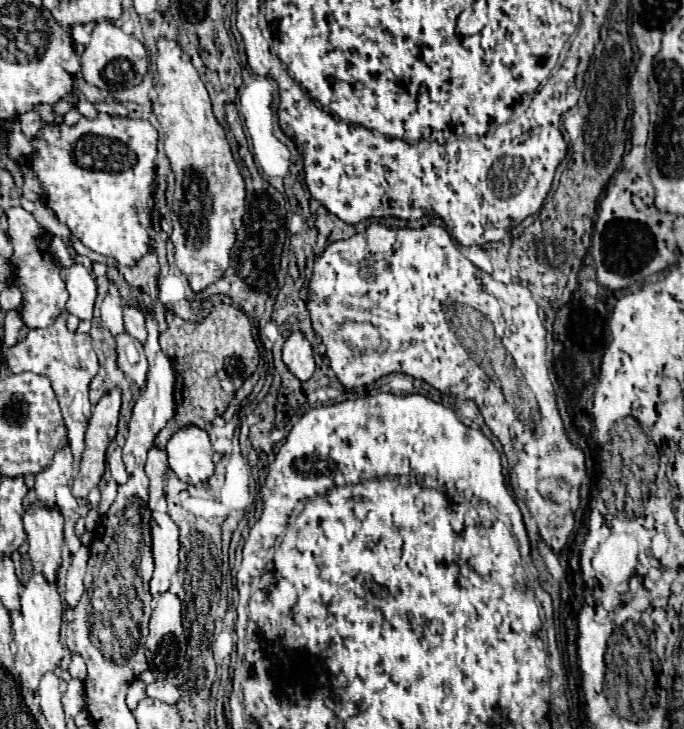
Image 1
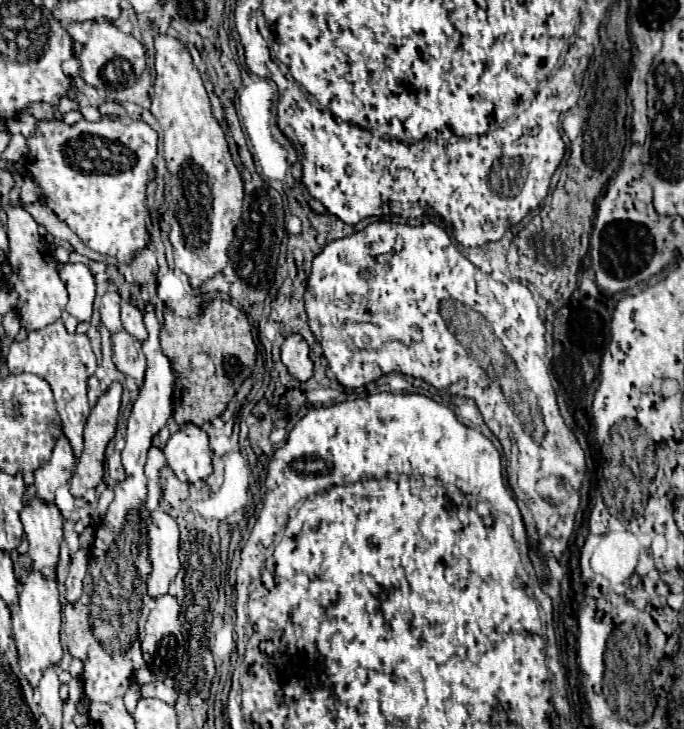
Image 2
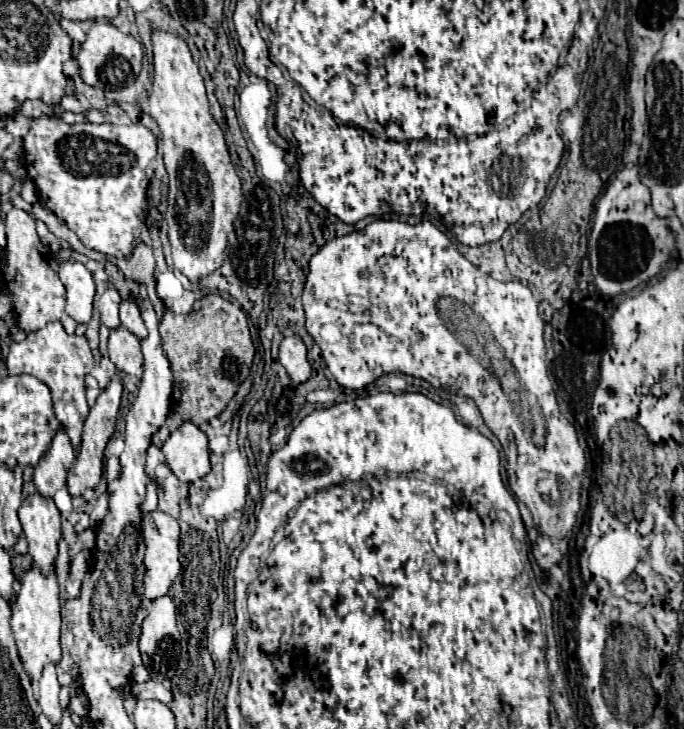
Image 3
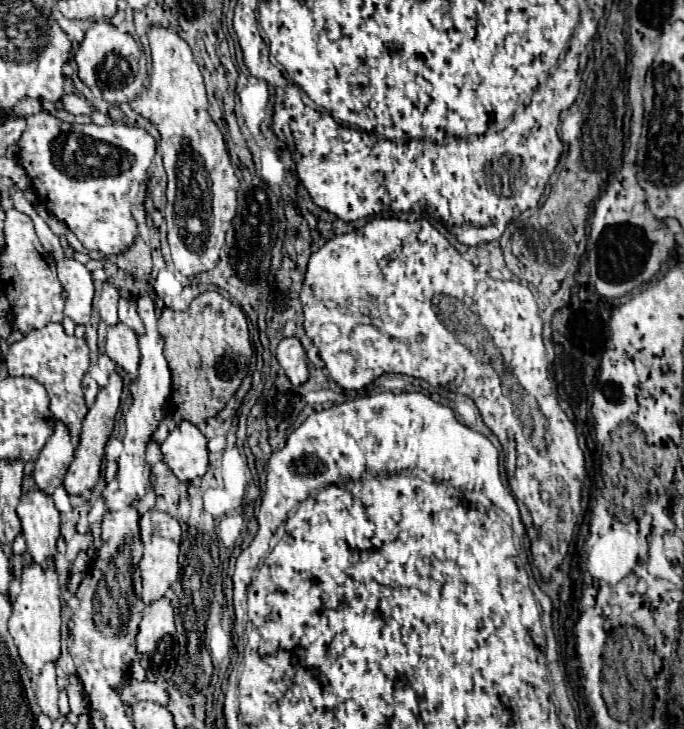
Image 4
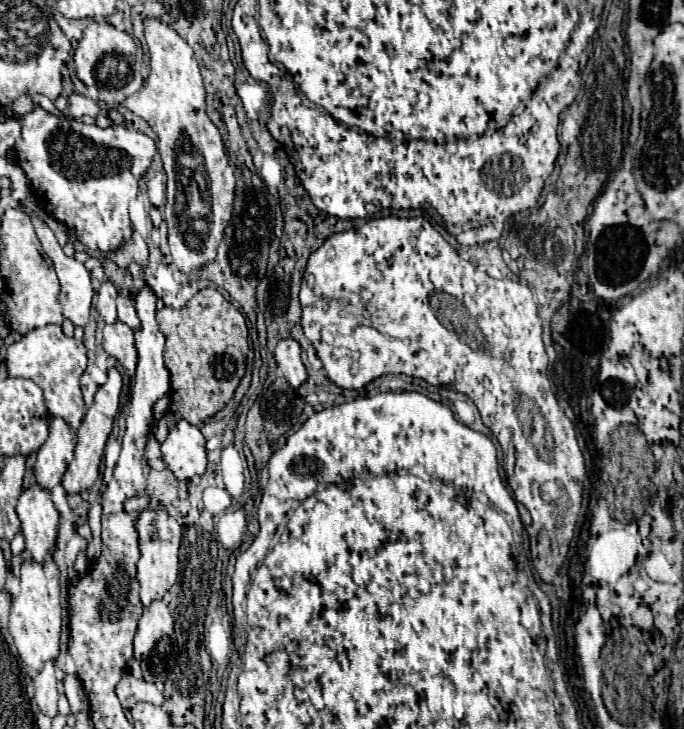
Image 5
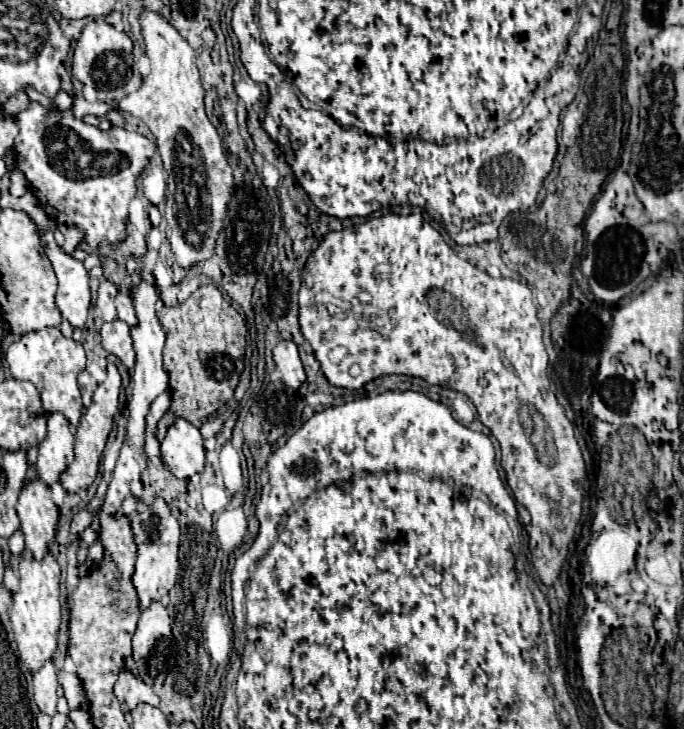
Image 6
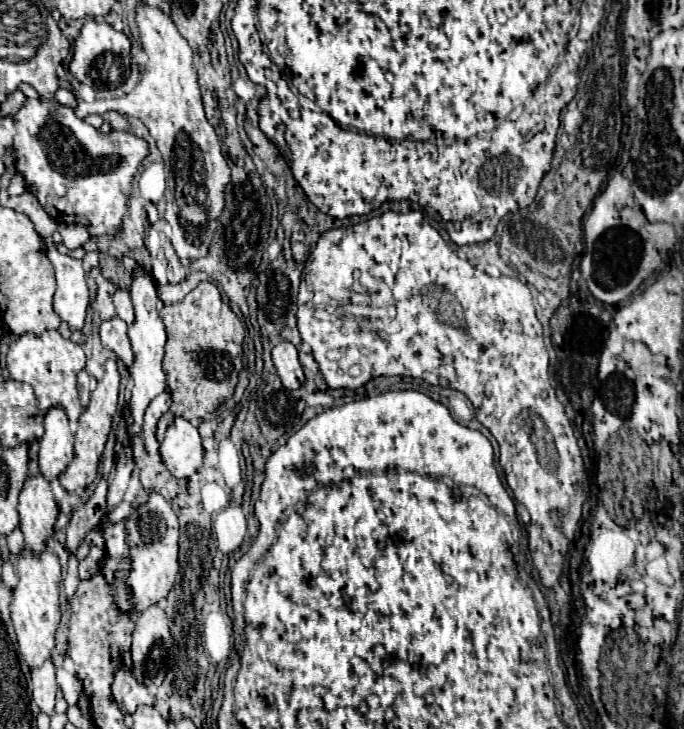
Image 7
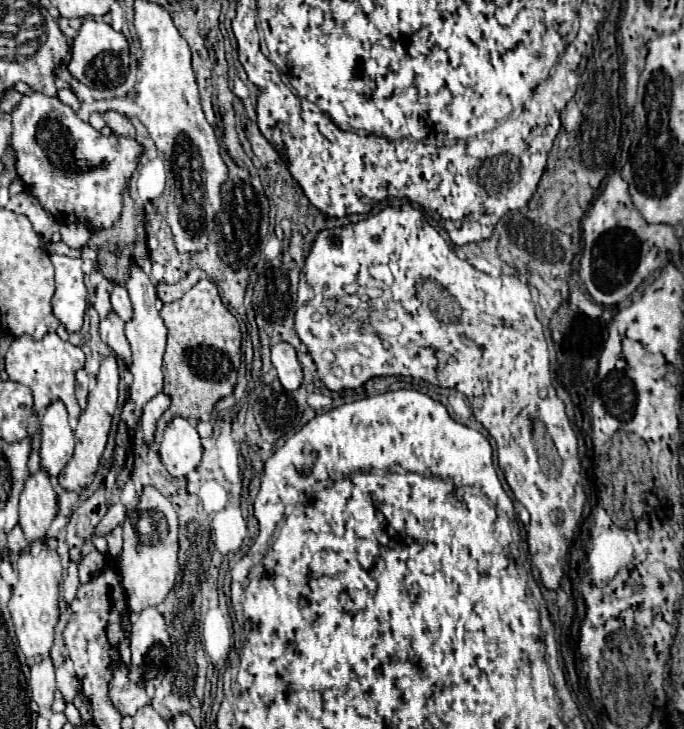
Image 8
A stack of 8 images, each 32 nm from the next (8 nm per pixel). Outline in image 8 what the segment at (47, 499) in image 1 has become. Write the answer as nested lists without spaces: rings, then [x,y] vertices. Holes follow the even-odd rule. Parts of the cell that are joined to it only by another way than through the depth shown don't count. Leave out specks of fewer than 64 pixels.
[[[60,400],[52,402],[42,418],[40,468],[56,478],[74,454],[74,434],[68,426],[68,414]]]

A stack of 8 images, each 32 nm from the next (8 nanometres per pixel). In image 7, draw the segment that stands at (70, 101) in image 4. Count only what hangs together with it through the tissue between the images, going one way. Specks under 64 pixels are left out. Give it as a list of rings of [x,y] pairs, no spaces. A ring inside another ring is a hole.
[[[140,4],[136,22],[144,52],[148,54],[148,70],[142,84],[138,84],[136,90],[126,98],[96,100],[92,104],[78,100],[74,112],[78,118],[86,118],[88,114],[102,116],[108,110],[116,110],[120,114],[136,116],[146,124],[168,170],[166,222],[172,228],[170,242],[180,264],[186,266],[192,260],[206,256],[210,250],[224,210],[224,194],[226,186],[230,184],[230,166],[222,156],[220,138],[204,116],[198,74],[192,64],[192,48],[180,36],[172,20],[158,8]]]

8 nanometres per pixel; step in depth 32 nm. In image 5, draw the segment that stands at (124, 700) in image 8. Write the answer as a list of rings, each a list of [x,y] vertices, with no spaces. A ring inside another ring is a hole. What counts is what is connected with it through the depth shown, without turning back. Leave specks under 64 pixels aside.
[[[132,674],[122,676],[120,684],[116,686],[116,694],[126,710],[136,702],[152,702],[156,706],[164,704],[162,690],[158,690],[154,684],[148,684],[146,680],[136,680]]]

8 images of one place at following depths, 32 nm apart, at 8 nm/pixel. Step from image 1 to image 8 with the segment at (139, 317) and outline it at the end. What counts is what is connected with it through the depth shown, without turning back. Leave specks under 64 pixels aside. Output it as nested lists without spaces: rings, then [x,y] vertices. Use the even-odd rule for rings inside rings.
[[[116,286],[114,292],[112,292],[112,296],[110,296],[110,300],[112,300],[114,312],[116,312],[124,322],[128,322],[128,320],[132,318],[132,304],[130,304],[130,298],[128,298],[126,288]]]

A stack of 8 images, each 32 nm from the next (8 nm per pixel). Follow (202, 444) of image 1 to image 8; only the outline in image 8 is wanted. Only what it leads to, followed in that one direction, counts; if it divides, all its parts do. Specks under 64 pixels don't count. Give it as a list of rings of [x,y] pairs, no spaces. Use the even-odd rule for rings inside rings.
[[[174,418],[166,426],[164,440],[160,444],[160,458],[166,470],[176,478],[184,478],[188,476],[188,472],[200,466],[202,458],[200,436],[188,420]]]

